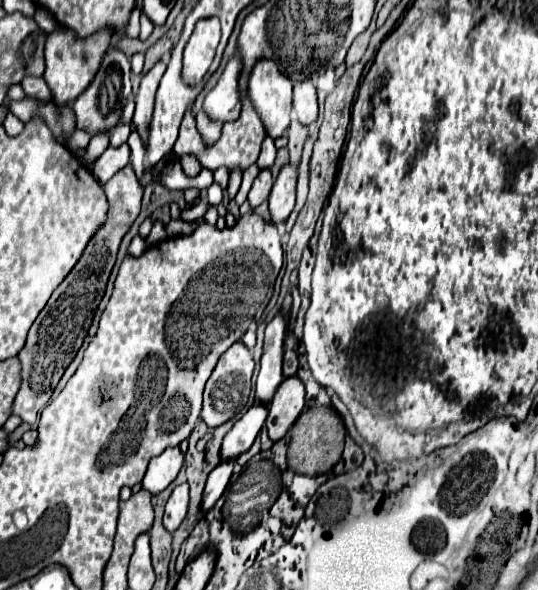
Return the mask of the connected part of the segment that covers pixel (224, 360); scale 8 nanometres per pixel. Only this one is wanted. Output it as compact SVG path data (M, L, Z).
M237 342L237 344L233 344L233 348L223 352L223 356L219 358L211 378L207 380L205 394L203 394L201 418L205 420L205 424L209 428L215 428L215 426L227 422L229 418L233 418L247 404L247 398L249 398L249 392L251 392L253 366L255 366L253 356L251 356L249 348L243 342Z

